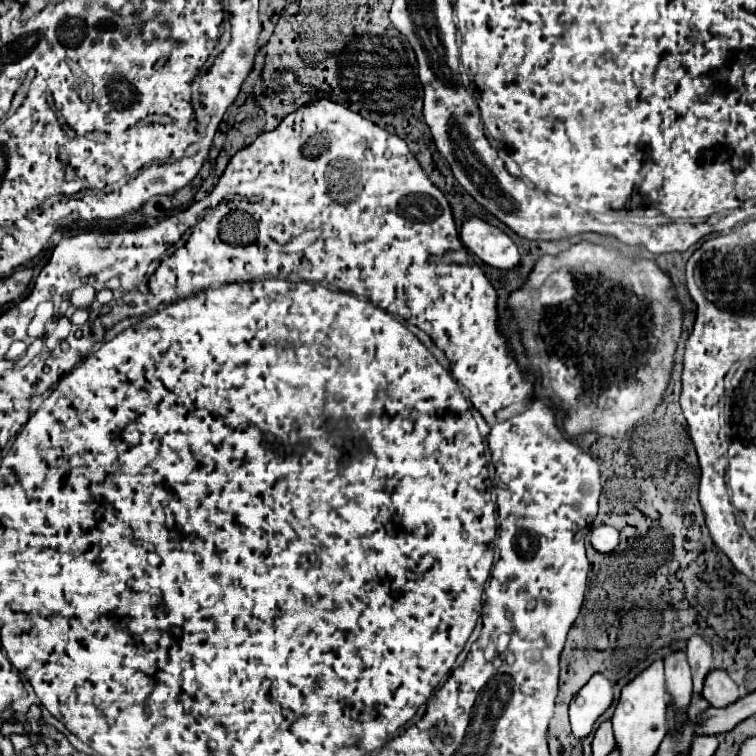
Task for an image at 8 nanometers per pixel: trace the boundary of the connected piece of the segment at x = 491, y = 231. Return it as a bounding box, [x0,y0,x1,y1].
[461,215,519,269]

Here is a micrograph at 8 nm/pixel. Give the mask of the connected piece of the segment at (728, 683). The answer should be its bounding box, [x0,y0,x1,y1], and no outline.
[703,669,739,707]

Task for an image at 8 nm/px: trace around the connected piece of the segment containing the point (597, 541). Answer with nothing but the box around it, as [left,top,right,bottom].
[591,525,619,553]

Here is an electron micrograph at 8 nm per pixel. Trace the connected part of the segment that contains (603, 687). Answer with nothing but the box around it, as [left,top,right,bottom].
[569,673,613,739]

